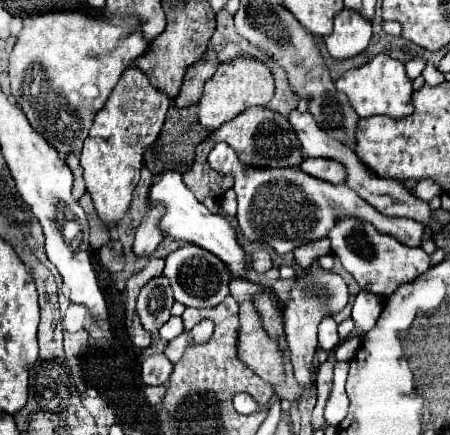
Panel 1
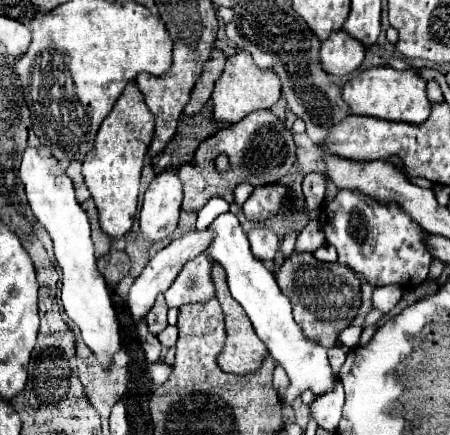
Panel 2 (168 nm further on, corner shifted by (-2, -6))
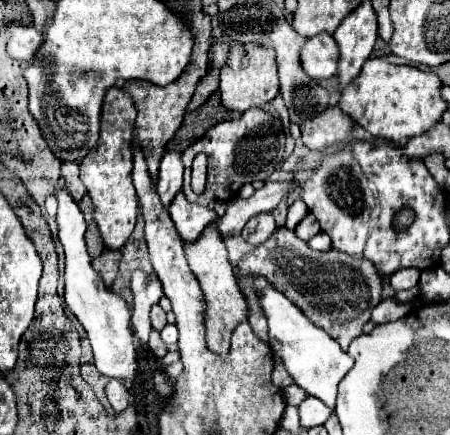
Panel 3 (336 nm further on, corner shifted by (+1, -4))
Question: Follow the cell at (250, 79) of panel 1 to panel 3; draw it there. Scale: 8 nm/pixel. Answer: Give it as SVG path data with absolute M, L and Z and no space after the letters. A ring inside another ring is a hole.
M233 44L227 62L221 68L219 94L223 108L237 112L245 112L247 108L265 106L267 102L271 102L279 94L279 76L273 50L257 44Z

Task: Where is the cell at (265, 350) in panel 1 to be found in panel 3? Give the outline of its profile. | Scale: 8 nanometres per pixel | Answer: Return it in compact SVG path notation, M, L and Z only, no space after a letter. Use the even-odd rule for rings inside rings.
M205 230L195 244L185 246L185 256L189 262L191 272L197 276L205 300L207 300L207 312L205 312L205 326L207 326L207 346L217 354L219 358L225 358L231 348L231 334L233 330L249 320L249 306L247 300L237 284L235 272L231 262L227 260L227 248L217 234L217 230Z

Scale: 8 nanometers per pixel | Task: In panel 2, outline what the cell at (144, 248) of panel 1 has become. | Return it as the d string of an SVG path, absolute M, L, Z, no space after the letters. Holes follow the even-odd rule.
M176 170L156 174L144 194L140 214L140 230L148 240L162 240L176 230L182 196L184 192Z

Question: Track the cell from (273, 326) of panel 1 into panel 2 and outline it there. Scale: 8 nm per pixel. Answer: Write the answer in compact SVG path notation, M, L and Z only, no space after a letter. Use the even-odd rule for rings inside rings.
M224 212L208 228L214 230L214 242L208 246L206 254L212 260L218 260L222 264L222 268L226 270L230 294L246 310L258 338L266 344L270 356L280 366L284 366L284 370L290 378L284 402L292 404L306 390L312 390L314 396L332 392L332 388L338 384L338 376L334 376L334 372L332 372L326 348L316 344L314 340L306 338L302 328L294 322L290 300L280 292L274 274L268 272L264 268L264 264L252 256L246 232L242 230L238 218L232 212Z

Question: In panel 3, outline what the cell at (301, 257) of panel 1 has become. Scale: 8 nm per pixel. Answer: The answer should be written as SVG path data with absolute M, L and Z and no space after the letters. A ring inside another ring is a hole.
M307 214L307 216L301 220L301 224L295 228L295 234L297 234L301 240L305 240L305 242L309 242L309 240L311 240L315 234L319 234L319 232L321 232L321 228L317 226L313 214Z

